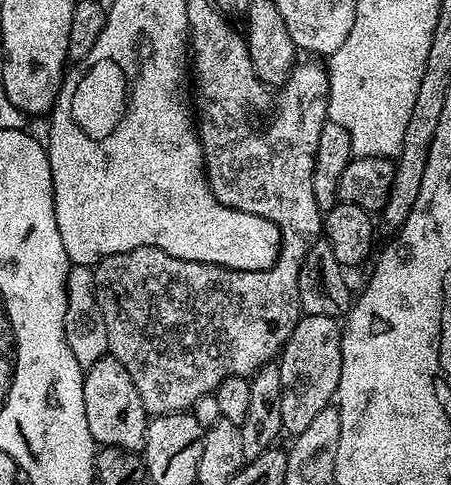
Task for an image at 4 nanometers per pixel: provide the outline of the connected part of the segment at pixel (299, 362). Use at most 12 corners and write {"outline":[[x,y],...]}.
{"outline":[[302,315],[279,353],[290,437],[334,403],[343,370],[334,317]]}

